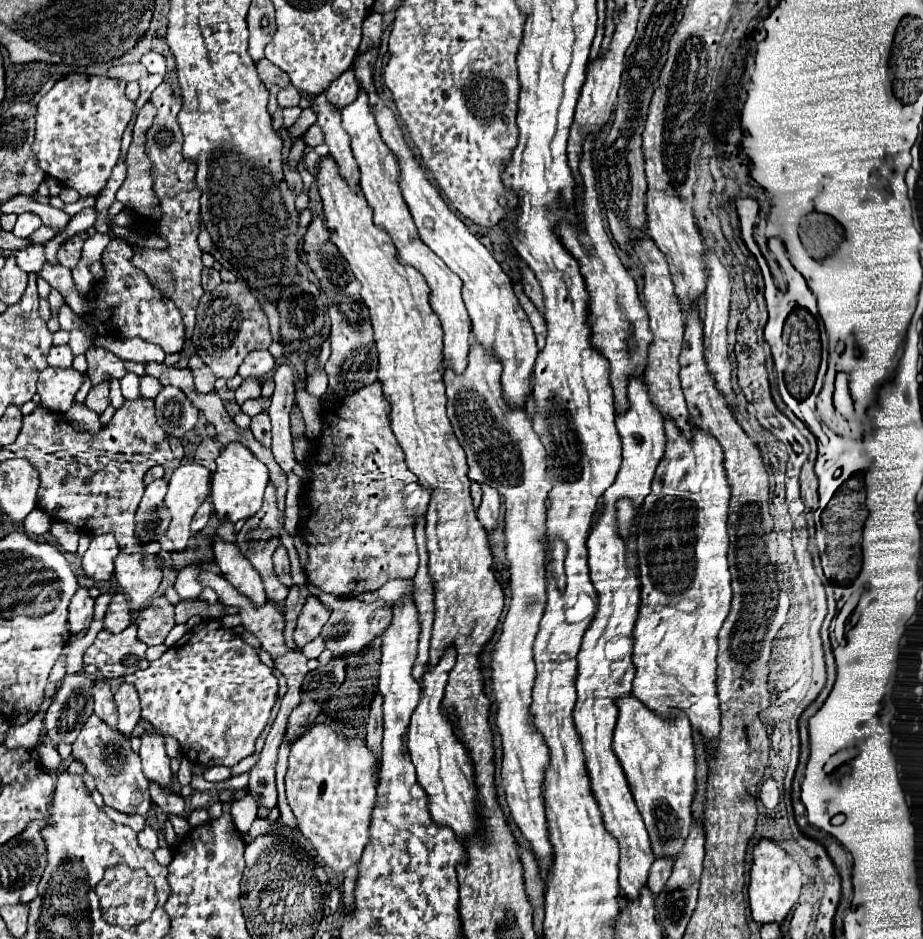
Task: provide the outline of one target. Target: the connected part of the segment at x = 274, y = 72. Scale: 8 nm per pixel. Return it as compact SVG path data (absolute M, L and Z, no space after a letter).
M261 58L257 62L257 72L269 90L269 112L273 114L277 110L277 94L279 90L283 90L283 86L289 86L289 76L283 70L275 68L275 64L271 64L267 58Z

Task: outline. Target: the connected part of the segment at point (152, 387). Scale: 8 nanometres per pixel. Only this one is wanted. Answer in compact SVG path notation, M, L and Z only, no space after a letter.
M143 376L141 378L141 394L143 396L153 400L159 394L159 390L161 390L161 384L159 384L157 378L151 378L151 376Z

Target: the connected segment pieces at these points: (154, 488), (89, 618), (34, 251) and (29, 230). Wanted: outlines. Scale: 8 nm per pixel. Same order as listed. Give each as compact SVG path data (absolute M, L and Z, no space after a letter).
M157 478L155 482L145 486L141 504L137 508L135 524L145 524L145 516L151 516L151 512L157 512L157 506L163 506L165 492L167 492L167 480L165 478Z
M77 588L75 596L69 604L69 630L71 634L77 634L81 630L87 630L93 622L93 604L95 600L89 596L87 588Z
M31 244L31 246L21 248L21 250L15 254L15 260L17 260L17 264L19 264L25 272L35 272L35 274L37 274L37 272L41 270L41 266L47 262L41 244Z
M19 214L17 216L17 222L15 222L15 228L13 228L13 234L17 238L29 238L37 228L41 226L41 218L37 214Z

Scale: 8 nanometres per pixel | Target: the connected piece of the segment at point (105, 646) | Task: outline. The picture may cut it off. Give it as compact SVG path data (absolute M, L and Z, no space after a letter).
M131 624L119 634L101 630L95 642L87 648L83 662L97 666L97 670L111 680L147 668L149 662L145 660L145 650L147 644L139 642L135 624Z

